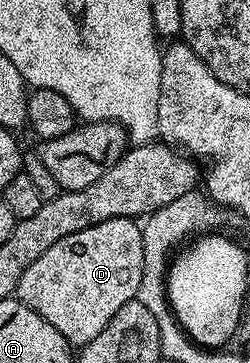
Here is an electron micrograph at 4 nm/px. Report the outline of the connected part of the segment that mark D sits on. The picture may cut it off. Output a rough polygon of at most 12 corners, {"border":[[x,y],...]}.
{"border":[[112,218],[52,243],[17,298],[71,346],[135,300],[142,225]]}

